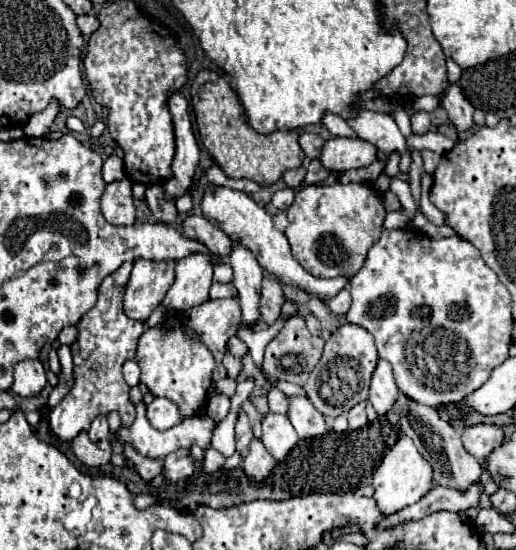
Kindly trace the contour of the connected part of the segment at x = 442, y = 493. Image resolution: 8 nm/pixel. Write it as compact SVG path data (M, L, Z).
M473 485L469 491L461 493L457 489L447 489L447 487L435 487L431 489L431 493L427 493L427 497L421 497L415 505L403 507L401 511L383 517L377 525L377 529L389 529L395 525L403 525L407 521L419 521L429 513L435 511L463 511L467 507L477 507L479 505L479 487Z

